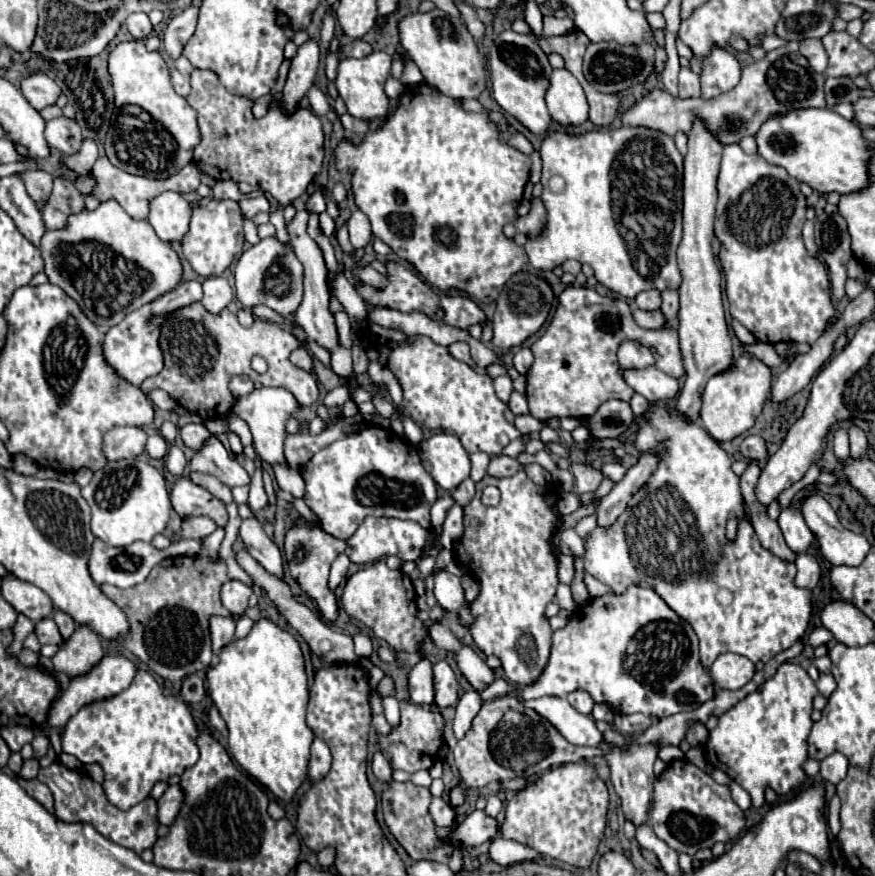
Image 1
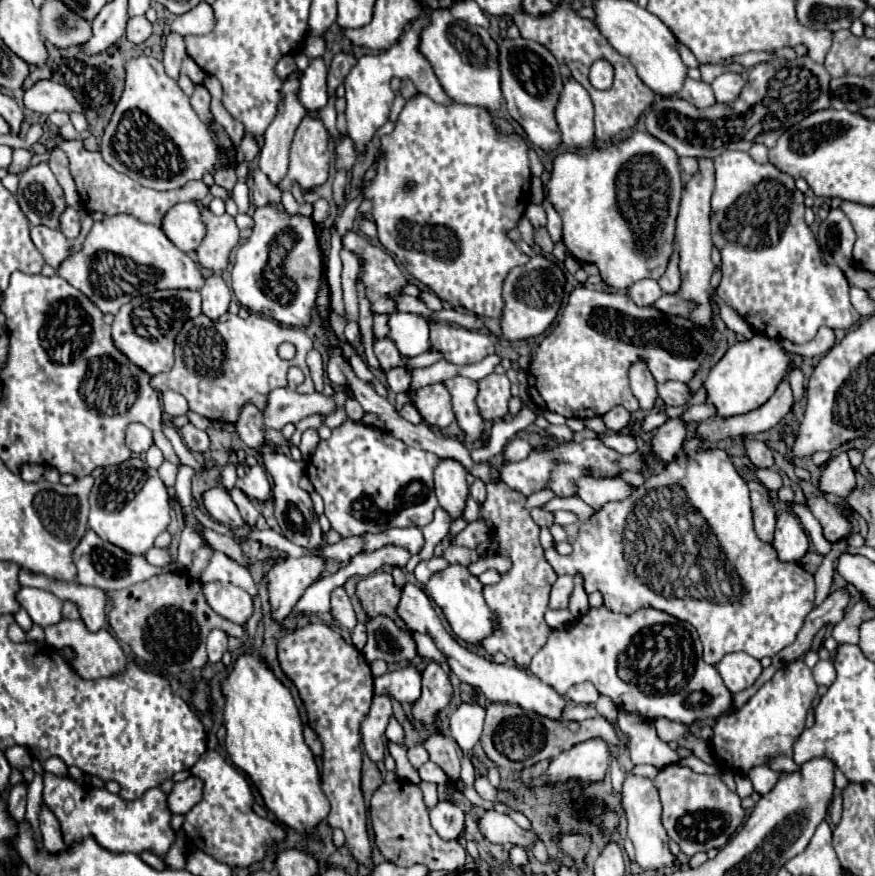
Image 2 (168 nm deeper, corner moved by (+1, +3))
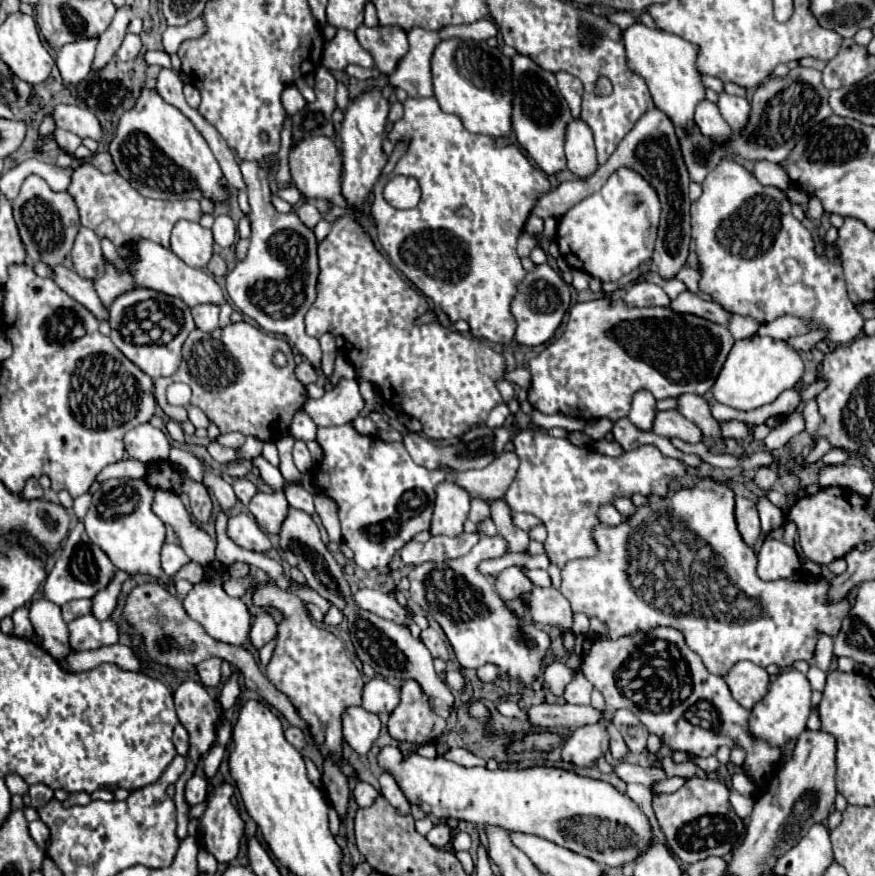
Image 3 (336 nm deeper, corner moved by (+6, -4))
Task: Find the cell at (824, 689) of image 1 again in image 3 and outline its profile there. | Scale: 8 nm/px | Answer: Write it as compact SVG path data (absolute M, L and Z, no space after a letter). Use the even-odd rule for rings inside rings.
M811 667L809 671L807 671L807 679L809 679L809 683L811 683L811 687L815 689L815 691L823 691L825 689L825 673L819 669L819 667Z

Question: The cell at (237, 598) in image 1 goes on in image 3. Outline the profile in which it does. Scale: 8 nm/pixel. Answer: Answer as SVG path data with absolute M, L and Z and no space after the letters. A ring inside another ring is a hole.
M201 581L201 583L193 585L189 595L183 599L183 605L185 605L185 611L189 613L189 617L195 619L197 623L201 623L203 629L211 637L215 637L223 643L235 643L235 645L243 645L247 641L249 629L251 629L249 609L241 599L227 595L221 585L215 585L211 581Z

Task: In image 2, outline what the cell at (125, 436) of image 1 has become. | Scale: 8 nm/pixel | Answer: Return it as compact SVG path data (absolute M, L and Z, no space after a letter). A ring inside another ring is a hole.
M130 424L130 426L126 428L126 446L128 446L132 452L142 454L142 452L146 452L152 444L154 444L152 430L146 428L144 424Z

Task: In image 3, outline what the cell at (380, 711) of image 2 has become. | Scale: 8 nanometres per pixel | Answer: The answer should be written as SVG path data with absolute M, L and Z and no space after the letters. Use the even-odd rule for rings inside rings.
M347 707L343 713L343 737L359 753L367 755L377 741L381 731L381 721L375 713L363 707Z

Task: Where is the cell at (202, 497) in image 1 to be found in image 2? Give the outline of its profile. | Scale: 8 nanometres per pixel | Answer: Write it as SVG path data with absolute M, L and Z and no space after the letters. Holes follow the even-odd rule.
M212 488L208 492L204 492L204 508L206 512L218 520L220 524L236 530L244 526L244 520L236 508L236 504L232 502L230 494L224 492L222 488Z

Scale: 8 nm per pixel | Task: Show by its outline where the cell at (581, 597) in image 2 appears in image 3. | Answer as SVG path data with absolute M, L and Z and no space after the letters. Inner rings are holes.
M581 613L573 615L573 633L575 635L587 635L589 633L589 619Z

